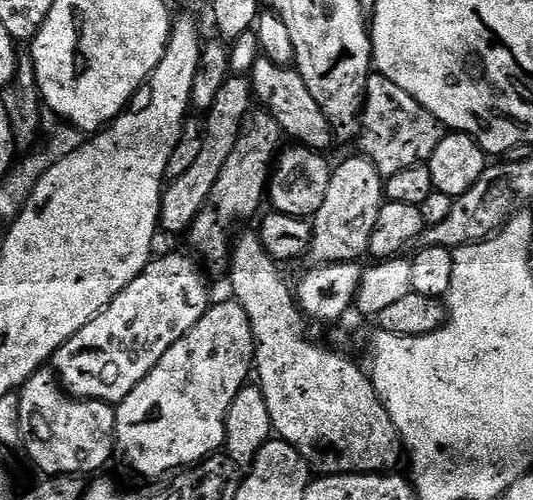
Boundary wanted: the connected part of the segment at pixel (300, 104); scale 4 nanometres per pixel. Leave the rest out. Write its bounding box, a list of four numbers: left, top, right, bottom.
[248,57,332,152]

